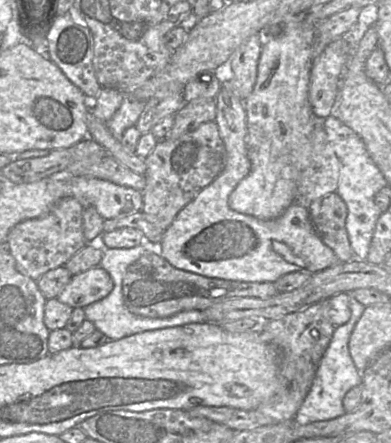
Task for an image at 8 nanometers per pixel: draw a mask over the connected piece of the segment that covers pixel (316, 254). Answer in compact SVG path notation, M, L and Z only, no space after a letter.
M225 73L225 82L221 83L221 88L218 95L215 98L216 101L216 118L214 122L218 126L220 137L224 143L225 151L226 151L226 161L224 164L223 169L219 173L219 175L208 185L206 186L194 200L188 203L176 216L173 220L171 225L164 231L162 239L157 247L158 252L160 255L166 259L172 266L177 269L189 271L192 273L196 273L202 276L206 276L209 278L219 278L225 280L232 280L232 281L240 281L240 282L275 282L282 276L291 273L291 272L310 272L316 273L318 271L325 270L335 264L339 263L337 257L333 250L329 248L327 245L323 243L320 236L315 231L309 216L308 207L305 203L292 203L279 217L271 220L261 220L256 217L245 215L238 213L232 210L229 207L228 200L230 194L236 188L238 183L245 178L251 169L251 162L247 155L245 137L247 135L247 117L246 111L244 108L243 101L239 98L239 96L235 93L235 90L231 84L231 81L226 80L226 73Z

